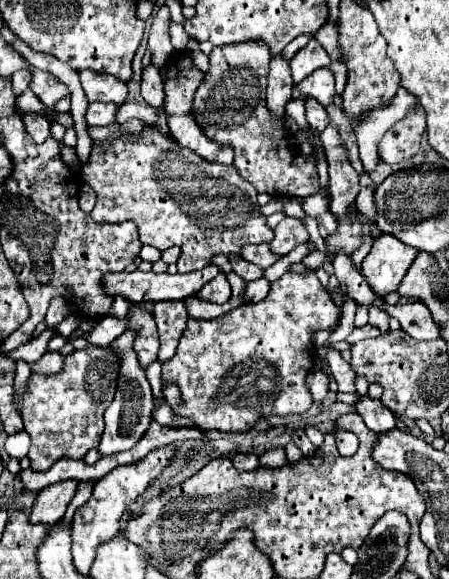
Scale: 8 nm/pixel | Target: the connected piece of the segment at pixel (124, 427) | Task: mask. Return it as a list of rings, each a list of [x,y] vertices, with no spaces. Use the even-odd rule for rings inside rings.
[[[126,330],[122,336],[118,336],[108,348],[118,356],[118,364],[120,364],[120,370],[118,370],[118,388],[116,388],[116,396],[112,400],[112,404],[108,406],[106,414],[104,414],[104,422],[106,422],[106,428],[104,428],[104,434],[102,434],[102,440],[100,440],[100,454],[102,456],[108,456],[108,454],[114,454],[114,452],[122,452],[122,450],[130,450],[138,440],[140,436],[146,432],[146,428],[150,426],[150,414],[152,414],[152,390],[150,390],[150,382],[146,378],[146,370],[138,364],[138,356],[134,356],[134,348],[132,348],[132,342],[134,342],[134,332]]]

